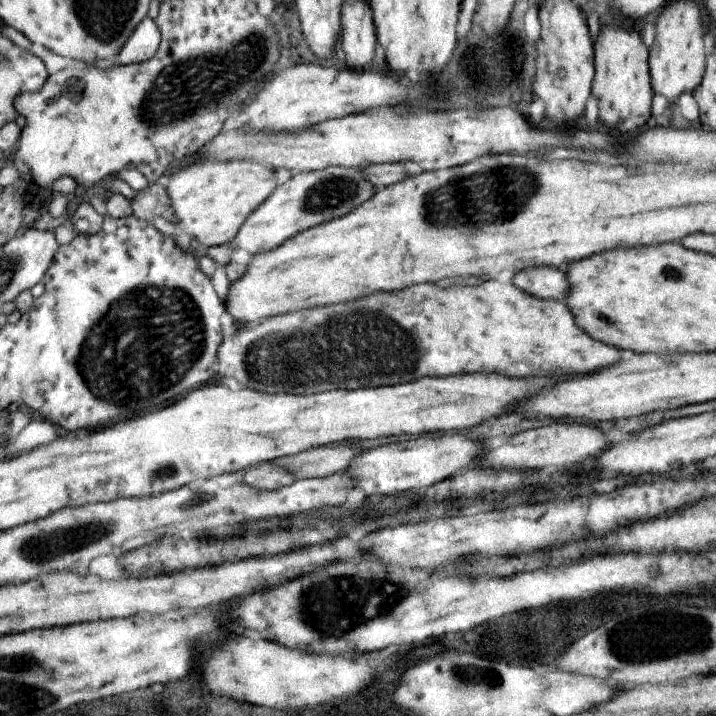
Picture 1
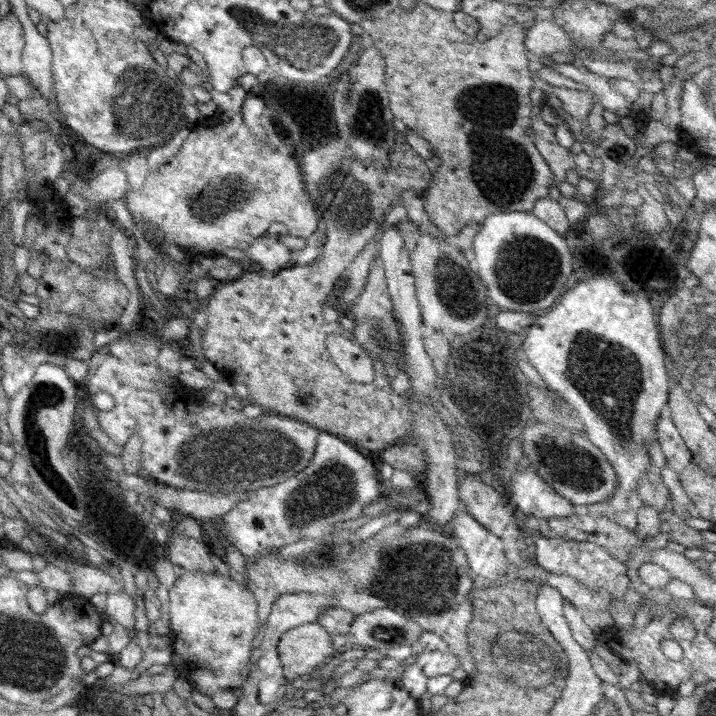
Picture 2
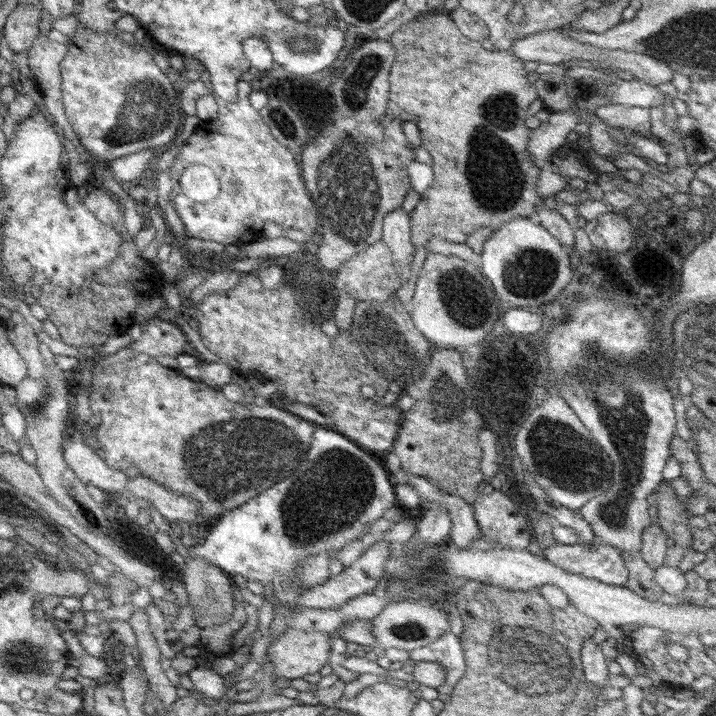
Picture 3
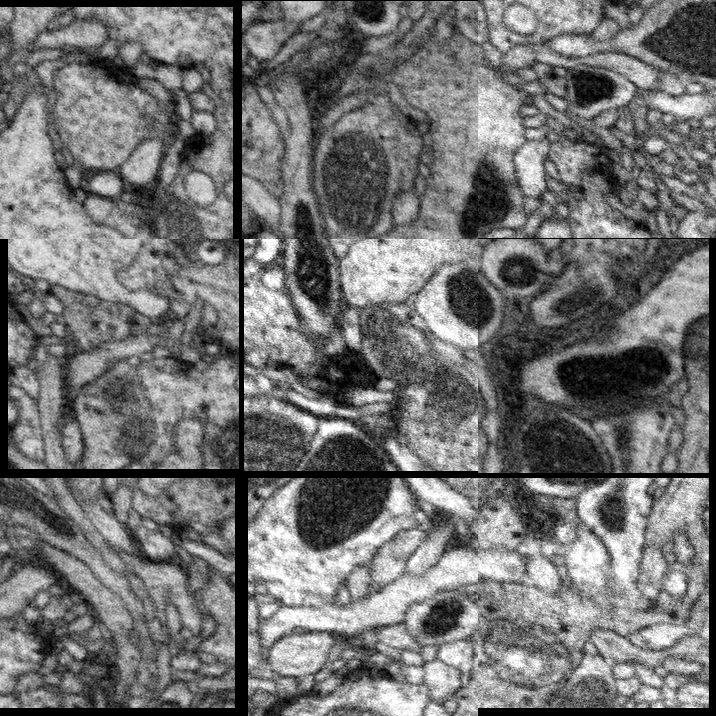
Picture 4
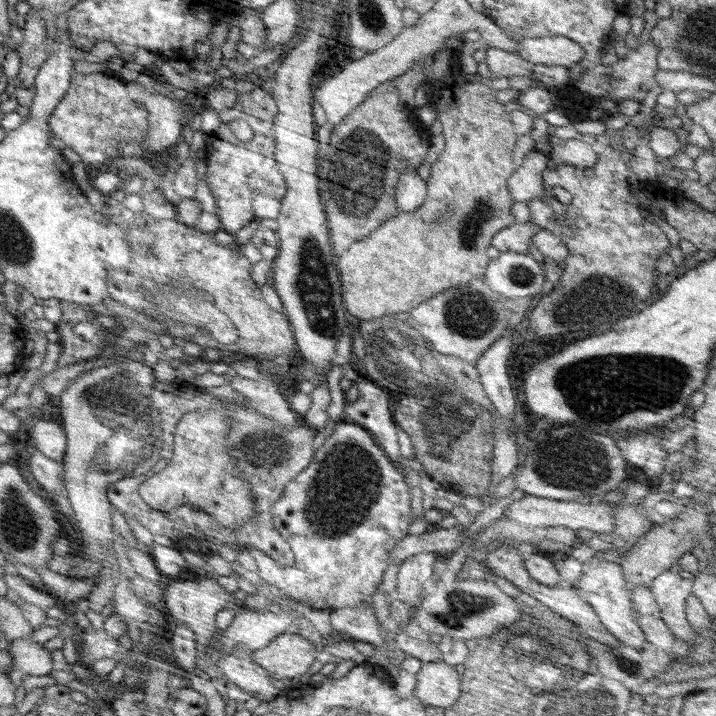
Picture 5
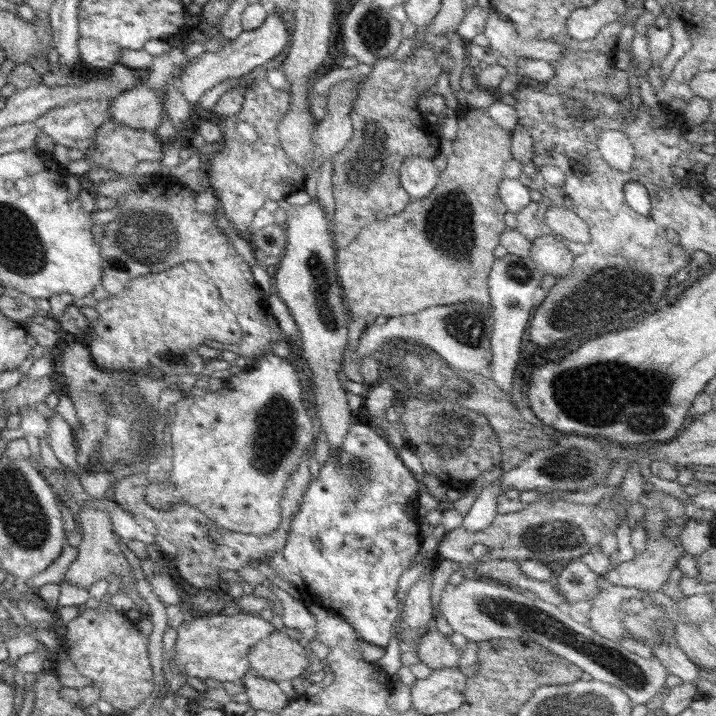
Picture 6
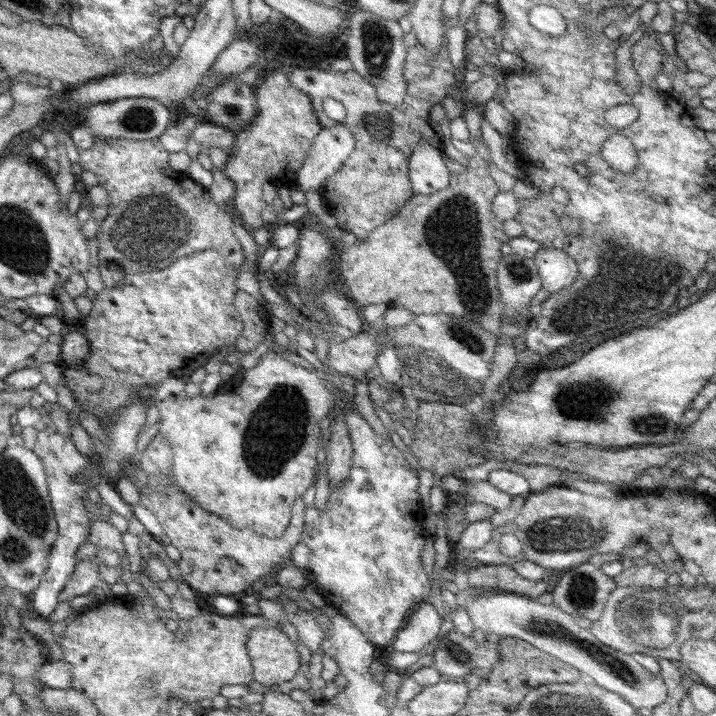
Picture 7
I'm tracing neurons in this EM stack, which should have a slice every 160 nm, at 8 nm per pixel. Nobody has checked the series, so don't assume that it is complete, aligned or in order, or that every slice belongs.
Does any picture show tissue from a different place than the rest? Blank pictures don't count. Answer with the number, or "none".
1

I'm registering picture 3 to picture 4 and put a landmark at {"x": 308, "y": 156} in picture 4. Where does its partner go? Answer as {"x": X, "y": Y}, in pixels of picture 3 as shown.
{"x": 306, "y": 156}

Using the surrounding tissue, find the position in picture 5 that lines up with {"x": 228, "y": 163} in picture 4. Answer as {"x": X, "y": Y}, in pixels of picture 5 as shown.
{"x": 235, "y": 157}

